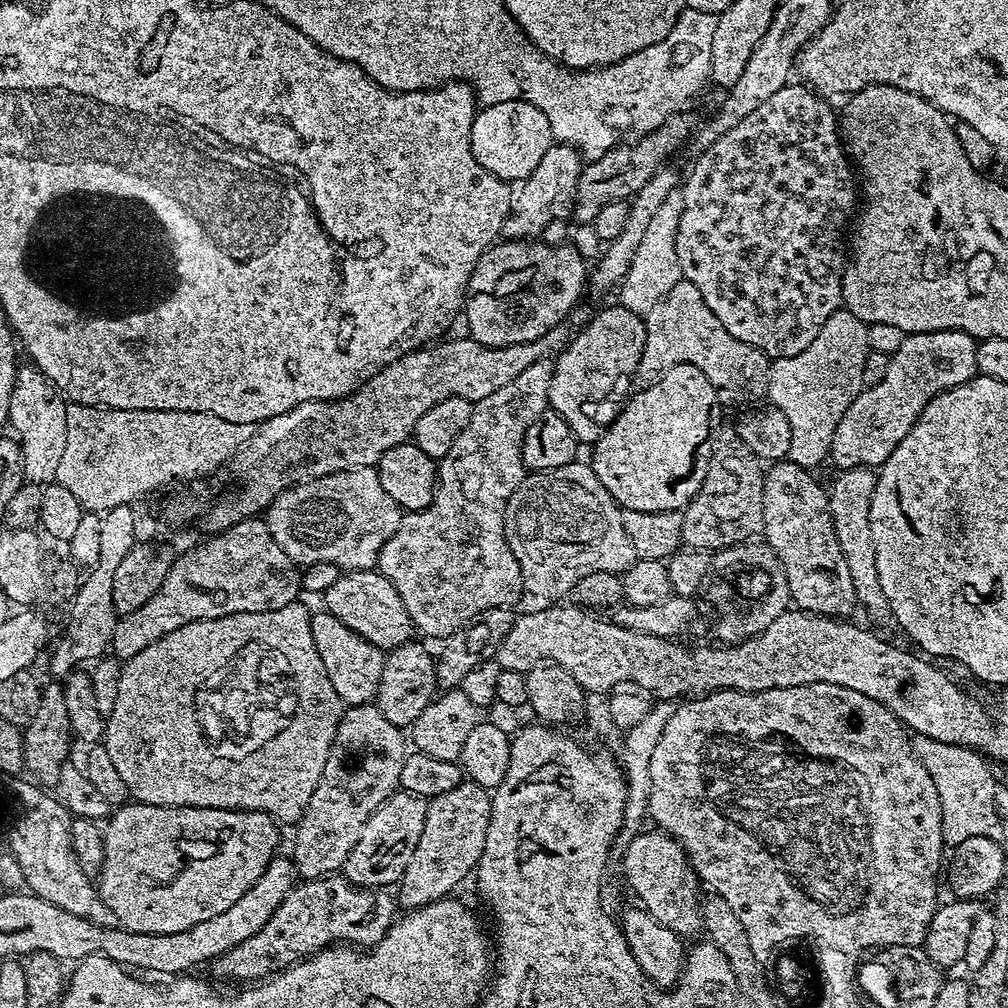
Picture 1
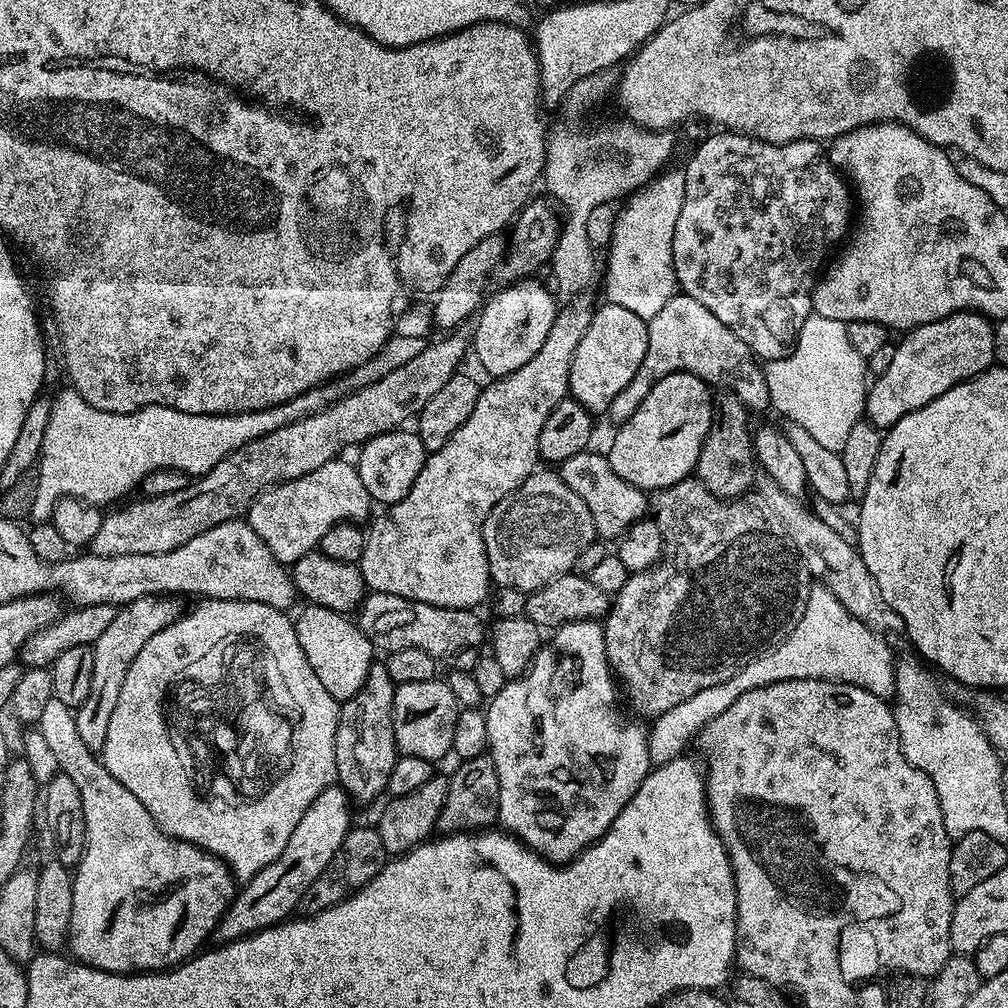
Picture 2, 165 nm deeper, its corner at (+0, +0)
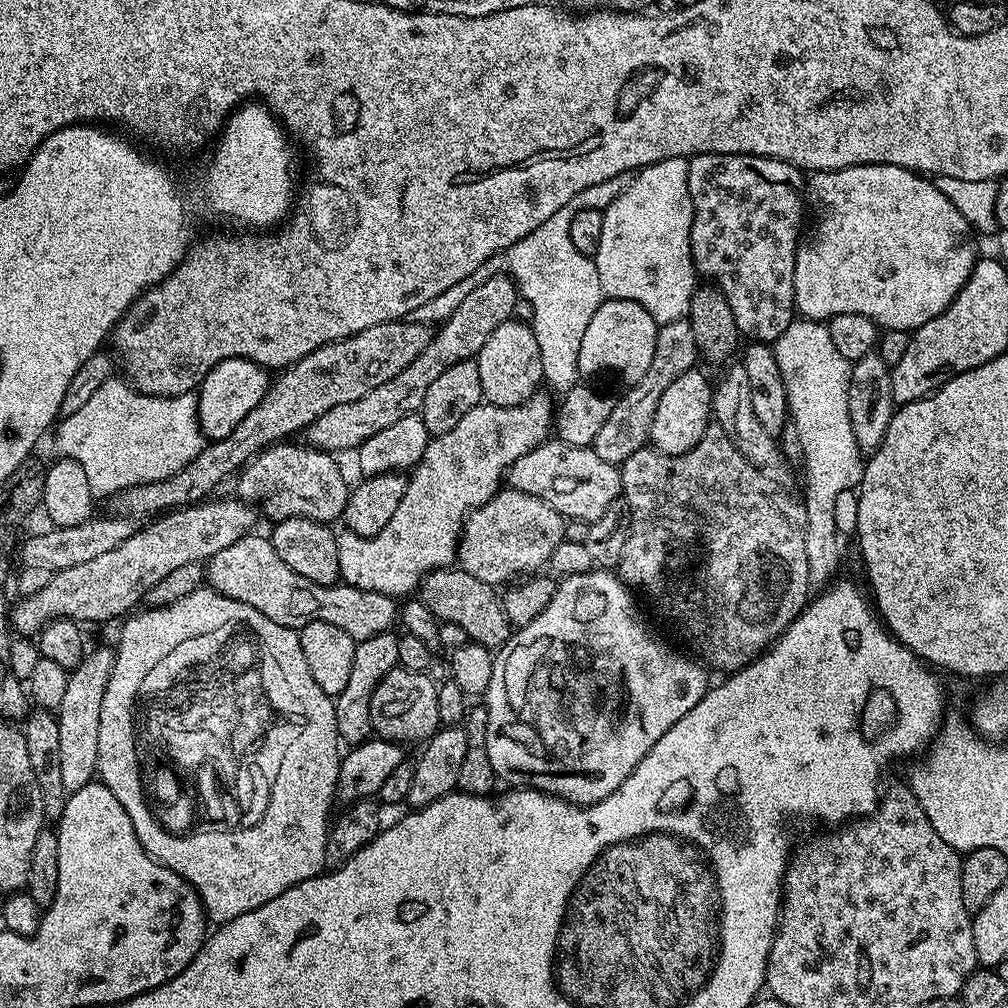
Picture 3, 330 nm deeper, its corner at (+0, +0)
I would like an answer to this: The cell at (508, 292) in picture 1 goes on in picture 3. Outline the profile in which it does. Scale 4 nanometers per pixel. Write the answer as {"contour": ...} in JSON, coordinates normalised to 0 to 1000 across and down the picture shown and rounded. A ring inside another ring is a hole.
{"contour":[[[515,315],[498,319],[498,323],[482,335],[482,343],[478,343],[470,356],[474,375],[478,375],[480,397],[490,403],[514,403],[537,384],[540,368],[538,351],[534,351],[534,335],[530,335],[527,324]]]}

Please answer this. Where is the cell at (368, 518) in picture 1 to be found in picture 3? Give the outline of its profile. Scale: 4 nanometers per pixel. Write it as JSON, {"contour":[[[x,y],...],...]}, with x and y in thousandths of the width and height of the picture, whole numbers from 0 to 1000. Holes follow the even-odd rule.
{"contour":[[[279,438],[277,440],[272,440],[269,444],[264,444],[255,452],[250,453],[250,455],[247,456],[246,459],[238,465],[236,471],[233,473],[233,491],[243,498],[255,498],[254,496],[258,496],[259,501],[257,500],[257,503],[260,505],[260,508],[260,503],[262,503],[263,510],[267,512],[267,517],[270,518],[273,518],[275,516],[283,516],[284,514],[288,514],[289,512],[303,512],[304,514],[308,514],[309,516],[315,516],[318,518],[330,518],[329,516],[336,517],[341,511],[341,503],[343,502],[343,498],[345,497],[347,480],[344,480],[344,478],[341,477],[341,472],[339,469],[337,469],[336,462],[333,461],[334,453],[330,451],[330,449],[319,448],[316,444],[311,444],[309,442],[301,442],[302,444],[297,444],[296,441],[290,439],[294,438]]]}

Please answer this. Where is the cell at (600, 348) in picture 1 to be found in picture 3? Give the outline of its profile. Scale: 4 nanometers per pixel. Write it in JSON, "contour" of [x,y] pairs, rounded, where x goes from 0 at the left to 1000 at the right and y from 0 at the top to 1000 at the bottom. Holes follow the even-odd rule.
{"contour":[[[600,297],[589,308],[581,331],[577,331],[577,343],[573,347],[573,367],[576,374],[587,375],[590,369],[608,369],[615,373],[616,382],[622,383],[633,379],[641,371],[645,359],[649,356],[652,319],[633,304],[633,300],[624,298]]]}

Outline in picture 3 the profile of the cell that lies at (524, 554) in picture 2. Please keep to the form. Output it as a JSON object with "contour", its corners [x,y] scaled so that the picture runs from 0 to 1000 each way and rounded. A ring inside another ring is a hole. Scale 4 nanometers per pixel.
{"contour":[[[501,483],[499,486],[493,488],[490,494],[486,494],[486,498],[482,498],[477,504],[470,505],[469,508],[465,508],[464,515],[460,518],[460,527],[456,529],[456,543],[454,545],[454,560],[459,563],[461,567],[470,569],[470,573],[474,573],[478,577],[487,579],[489,581],[496,581],[499,575],[507,573],[511,567],[524,567],[520,569],[528,569],[547,557],[548,551],[552,543],[560,537],[560,524],[562,521],[561,513],[556,511],[554,506],[550,506],[550,502],[546,502],[542,498],[538,498],[538,494],[534,494],[528,490],[518,490],[513,484]]]}

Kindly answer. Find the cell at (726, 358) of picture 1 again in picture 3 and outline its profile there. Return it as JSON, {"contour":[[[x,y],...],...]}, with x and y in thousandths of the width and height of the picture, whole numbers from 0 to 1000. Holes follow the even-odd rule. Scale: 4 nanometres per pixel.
{"contour":[[[682,316],[670,317],[664,321],[652,324],[651,338],[649,339],[649,356],[646,357],[641,371],[633,375],[633,379],[622,382],[618,386],[619,394],[612,396],[605,407],[605,415],[593,427],[593,435],[589,435],[586,444],[591,447],[593,454],[612,462],[621,458],[629,446],[640,443],[645,437],[645,426],[649,419],[649,407],[653,395],[678,369],[688,368],[689,357],[692,357],[690,336]]]}

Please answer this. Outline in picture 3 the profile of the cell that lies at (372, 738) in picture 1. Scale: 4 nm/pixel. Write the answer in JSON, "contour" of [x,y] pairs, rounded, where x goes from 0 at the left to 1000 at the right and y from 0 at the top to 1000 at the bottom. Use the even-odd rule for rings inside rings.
{"contour":[[[392,626],[380,627],[374,631],[368,631],[362,635],[356,636],[351,645],[350,660],[347,664],[347,673],[344,674],[343,681],[339,687],[335,688],[331,692],[333,700],[333,727],[337,729],[338,735],[342,739],[352,740],[358,738],[360,734],[366,733],[370,729],[369,717],[367,716],[367,692],[371,688],[371,685],[375,681],[375,677],[379,677],[379,673],[383,673],[383,669],[397,658],[395,653],[395,637],[397,631]]]}

